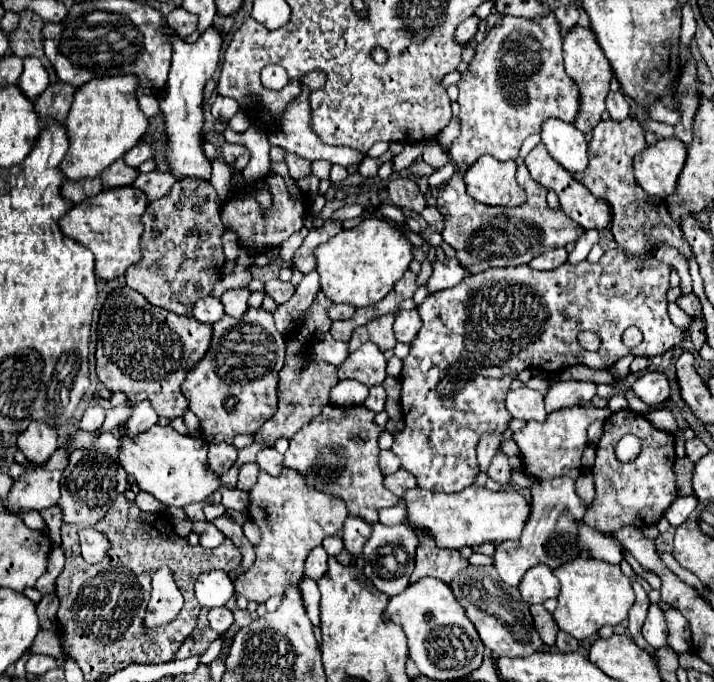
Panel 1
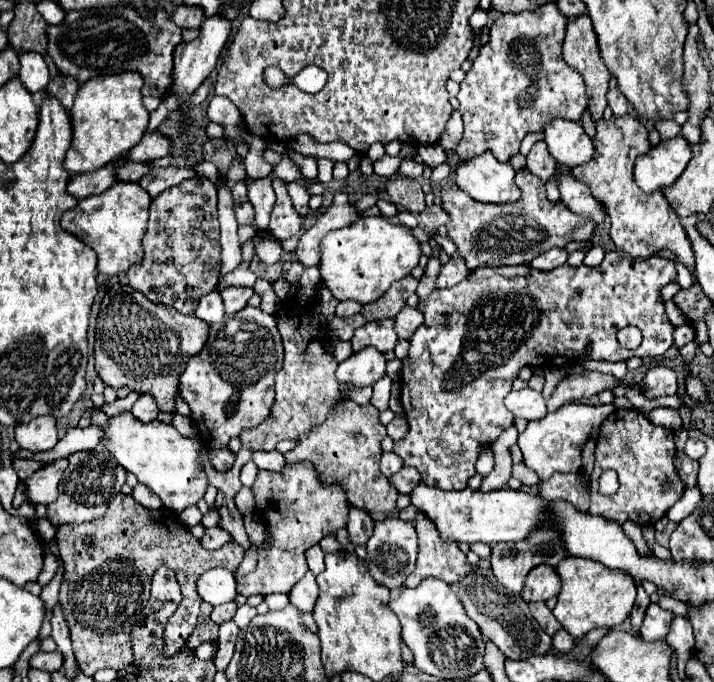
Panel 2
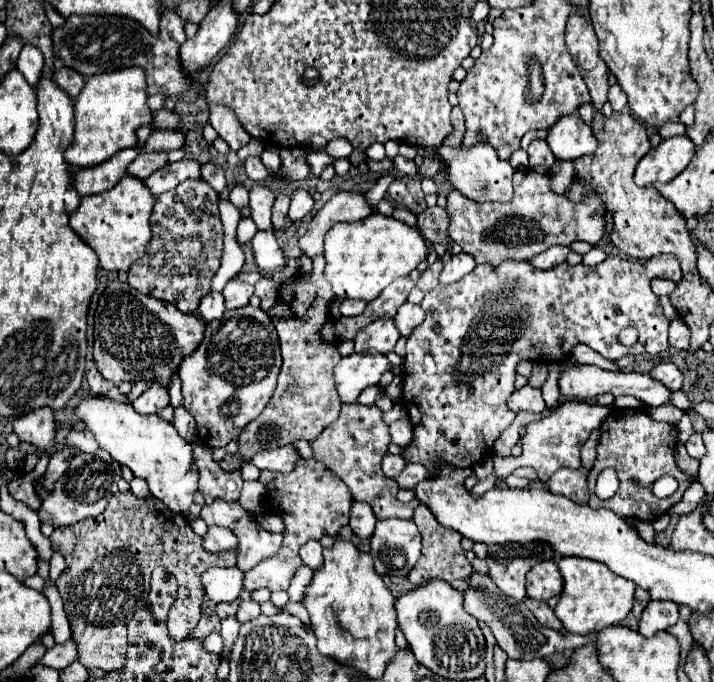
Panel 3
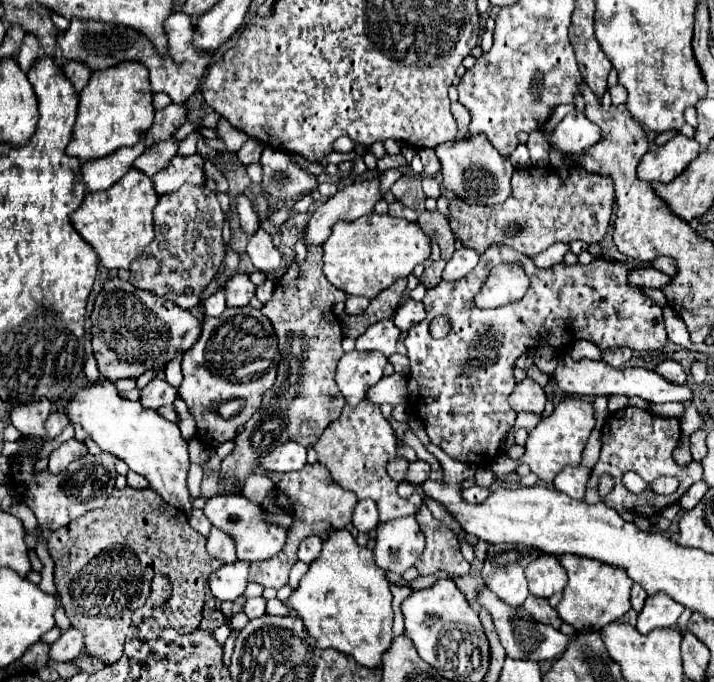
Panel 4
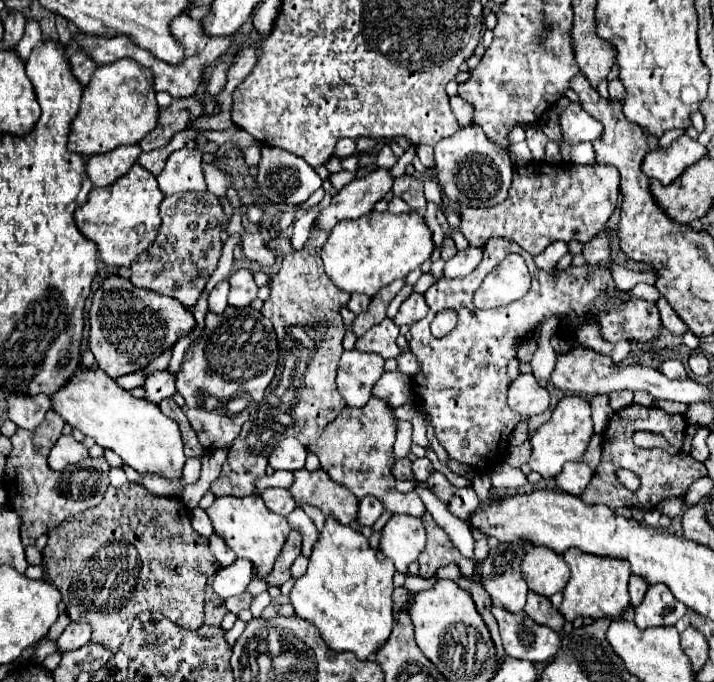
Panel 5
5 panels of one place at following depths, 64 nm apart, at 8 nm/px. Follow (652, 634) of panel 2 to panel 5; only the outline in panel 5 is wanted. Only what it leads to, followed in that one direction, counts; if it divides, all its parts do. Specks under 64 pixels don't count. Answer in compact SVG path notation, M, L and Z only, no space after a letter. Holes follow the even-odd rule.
M652 584L644 600L634 608L634 622L640 630L650 626L674 626L686 612L686 606L676 600L666 584Z

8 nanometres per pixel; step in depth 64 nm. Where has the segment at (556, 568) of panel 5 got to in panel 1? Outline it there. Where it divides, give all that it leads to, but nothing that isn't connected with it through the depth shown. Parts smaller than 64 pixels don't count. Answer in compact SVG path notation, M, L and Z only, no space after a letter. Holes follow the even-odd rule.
M534 566L524 574L518 590L524 602L542 604L548 598L556 598L560 594L560 582L548 566Z

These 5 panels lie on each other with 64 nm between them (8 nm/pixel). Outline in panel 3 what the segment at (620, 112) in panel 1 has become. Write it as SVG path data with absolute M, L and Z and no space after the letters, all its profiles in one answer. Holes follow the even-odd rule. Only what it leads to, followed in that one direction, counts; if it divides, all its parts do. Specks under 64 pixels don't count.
M620 84L610 86L608 100L610 100L610 104L612 104L612 108L614 108L614 110L622 110L622 108L626 106L626 94L624 94L624 90L620 88Z

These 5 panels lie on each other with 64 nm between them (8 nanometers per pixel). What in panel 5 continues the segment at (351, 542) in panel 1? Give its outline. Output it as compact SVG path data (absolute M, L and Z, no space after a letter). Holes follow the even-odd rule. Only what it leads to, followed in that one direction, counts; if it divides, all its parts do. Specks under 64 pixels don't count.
M364 496L360 500L360 512L358 512L358 522L372 526L384 512L384 504L380 504L378 498L374 496Z

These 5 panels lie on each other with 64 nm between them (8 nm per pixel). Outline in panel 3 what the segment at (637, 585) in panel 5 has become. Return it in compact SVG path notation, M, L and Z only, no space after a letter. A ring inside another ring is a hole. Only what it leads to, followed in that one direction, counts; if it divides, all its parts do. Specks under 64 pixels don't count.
M636 588L636 594L634 594L634 608L632 608L632 614L636 616L636 618L640 618L640 614L642 614L642 610L644 610L644 606L650 602L650 596L648 596L648 592L644 592L642 588Z

